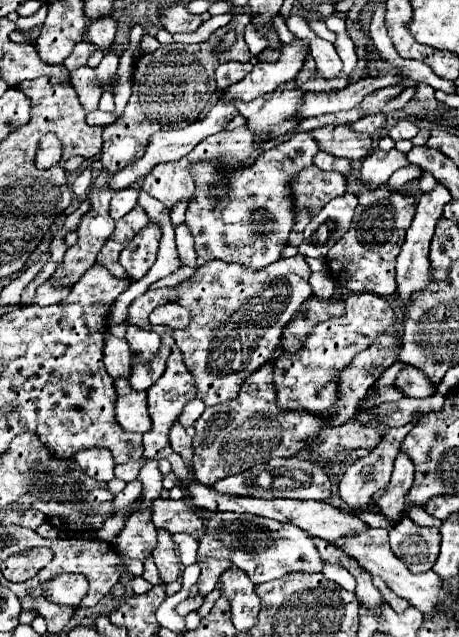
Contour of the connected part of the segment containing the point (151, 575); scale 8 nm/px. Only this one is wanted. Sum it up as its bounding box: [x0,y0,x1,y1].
[141,556,161,586]

